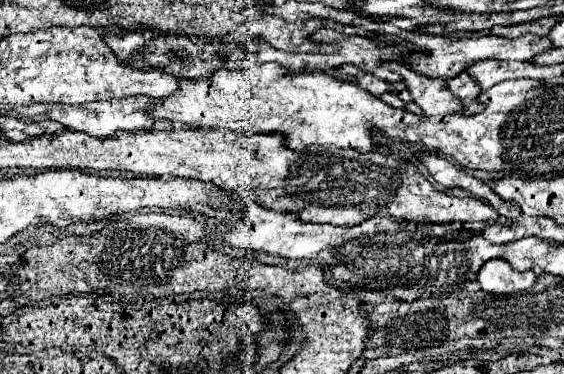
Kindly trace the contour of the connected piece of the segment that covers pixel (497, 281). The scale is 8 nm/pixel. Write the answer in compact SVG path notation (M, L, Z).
M503 260L485 262L477 274L481 288L489 294L515 294L521 288L531 288L537 280L535 272L515 272Z

